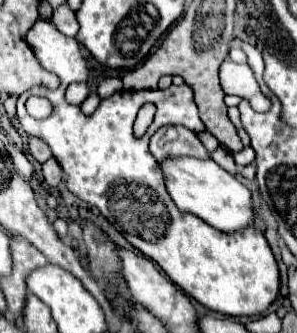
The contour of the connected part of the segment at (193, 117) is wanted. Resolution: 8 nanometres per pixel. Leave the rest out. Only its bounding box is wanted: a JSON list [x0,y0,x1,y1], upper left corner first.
[17,19,279,317]

